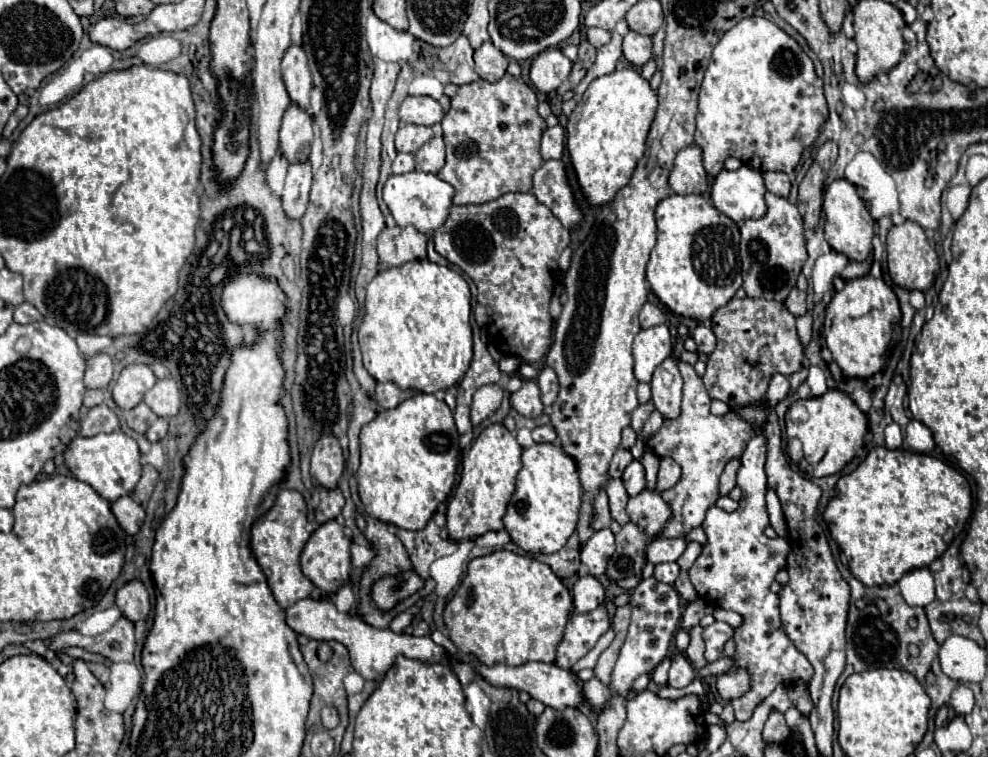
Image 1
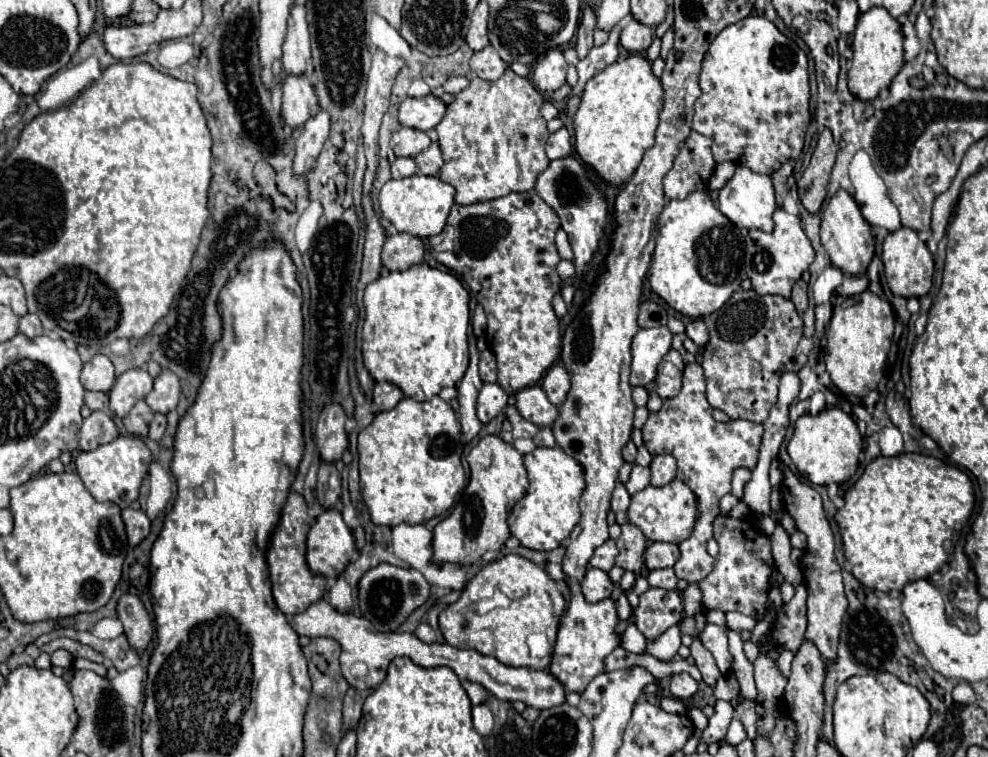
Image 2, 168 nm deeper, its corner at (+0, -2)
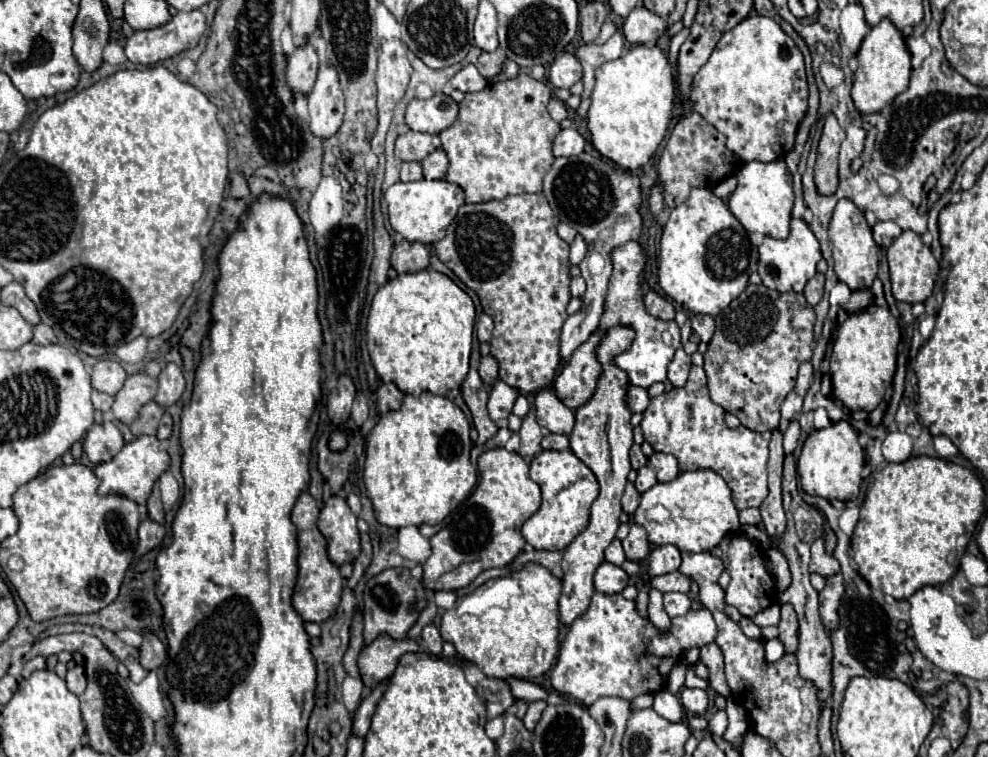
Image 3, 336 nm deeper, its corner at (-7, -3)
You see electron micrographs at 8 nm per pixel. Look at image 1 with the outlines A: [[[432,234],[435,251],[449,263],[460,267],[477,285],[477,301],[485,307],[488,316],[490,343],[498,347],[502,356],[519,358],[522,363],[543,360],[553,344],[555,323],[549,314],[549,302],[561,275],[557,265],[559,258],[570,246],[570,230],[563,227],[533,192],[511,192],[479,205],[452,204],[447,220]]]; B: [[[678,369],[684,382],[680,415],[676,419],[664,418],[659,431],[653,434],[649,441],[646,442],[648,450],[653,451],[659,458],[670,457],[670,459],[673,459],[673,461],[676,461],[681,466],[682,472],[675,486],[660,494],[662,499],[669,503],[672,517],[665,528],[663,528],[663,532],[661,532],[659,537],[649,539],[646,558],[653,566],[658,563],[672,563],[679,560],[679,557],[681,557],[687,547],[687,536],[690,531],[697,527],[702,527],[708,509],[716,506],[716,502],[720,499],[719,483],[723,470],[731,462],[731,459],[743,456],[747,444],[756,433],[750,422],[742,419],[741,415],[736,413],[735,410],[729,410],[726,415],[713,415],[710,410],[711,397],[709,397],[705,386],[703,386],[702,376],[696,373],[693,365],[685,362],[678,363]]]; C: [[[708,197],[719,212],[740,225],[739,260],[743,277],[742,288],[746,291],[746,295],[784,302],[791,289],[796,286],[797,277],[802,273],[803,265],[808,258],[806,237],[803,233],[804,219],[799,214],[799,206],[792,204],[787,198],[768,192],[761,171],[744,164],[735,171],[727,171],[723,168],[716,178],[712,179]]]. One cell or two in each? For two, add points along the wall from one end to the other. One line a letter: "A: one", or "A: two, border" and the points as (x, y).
A: one
B: two, border (659, 537), (680, 537), (686, 540)
C: two, border (767, 191), (764, 194), (767, 208), (765, 213), (756, 219), (745, 219), (740, 225)

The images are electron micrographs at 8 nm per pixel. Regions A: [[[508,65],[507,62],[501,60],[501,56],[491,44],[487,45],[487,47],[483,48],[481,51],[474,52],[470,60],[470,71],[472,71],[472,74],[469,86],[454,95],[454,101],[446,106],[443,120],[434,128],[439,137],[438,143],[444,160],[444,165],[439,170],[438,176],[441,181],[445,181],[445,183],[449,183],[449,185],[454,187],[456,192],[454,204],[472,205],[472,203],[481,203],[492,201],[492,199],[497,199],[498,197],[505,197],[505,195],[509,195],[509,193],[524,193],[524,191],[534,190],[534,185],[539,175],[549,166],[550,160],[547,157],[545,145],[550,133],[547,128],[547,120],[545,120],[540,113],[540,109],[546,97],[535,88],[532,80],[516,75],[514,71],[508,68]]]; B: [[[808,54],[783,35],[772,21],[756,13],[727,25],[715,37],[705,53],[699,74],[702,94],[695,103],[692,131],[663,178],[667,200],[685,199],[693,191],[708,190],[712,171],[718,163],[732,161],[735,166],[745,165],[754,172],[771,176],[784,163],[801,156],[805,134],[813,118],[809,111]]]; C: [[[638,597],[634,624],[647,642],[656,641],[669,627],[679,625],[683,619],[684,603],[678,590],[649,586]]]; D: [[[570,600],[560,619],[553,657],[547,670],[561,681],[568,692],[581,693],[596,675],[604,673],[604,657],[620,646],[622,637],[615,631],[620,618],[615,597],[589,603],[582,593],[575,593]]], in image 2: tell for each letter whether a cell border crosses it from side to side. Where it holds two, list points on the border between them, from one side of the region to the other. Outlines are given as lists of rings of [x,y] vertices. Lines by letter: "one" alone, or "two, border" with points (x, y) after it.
A: two, border (507, 67), (495, 79), (485, 79), (476, 75), (471, 76)
B: two, border (692, 130), (707, 136), (712, 141), (710, 150), (716, 163)
C: one
D: one

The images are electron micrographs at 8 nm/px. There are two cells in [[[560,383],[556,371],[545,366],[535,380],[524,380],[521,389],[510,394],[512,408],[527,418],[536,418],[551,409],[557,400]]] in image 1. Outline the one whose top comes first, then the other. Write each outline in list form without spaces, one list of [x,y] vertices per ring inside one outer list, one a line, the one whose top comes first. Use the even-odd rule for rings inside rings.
[[[545,366],[535,380],[538,382],[542,403],[544,404],[545,409],[551,409],[551,406],[557,400],[560,391],[560,383],[556,371],[549,366]]]
[[[524,380],[521,389],[510,394],[510,404],[519,415],[527,418],[536,418],[546,413],[536,380]]]

